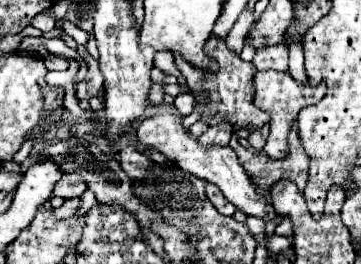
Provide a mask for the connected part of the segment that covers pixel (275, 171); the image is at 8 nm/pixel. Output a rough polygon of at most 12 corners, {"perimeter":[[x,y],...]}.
{"perimeter":[[297,123],[287,141],[289,153],[271,159],[233,147],[249,177],[269,191],[277,179],[293,179],[305,189],[307,159],[301,153]]}

